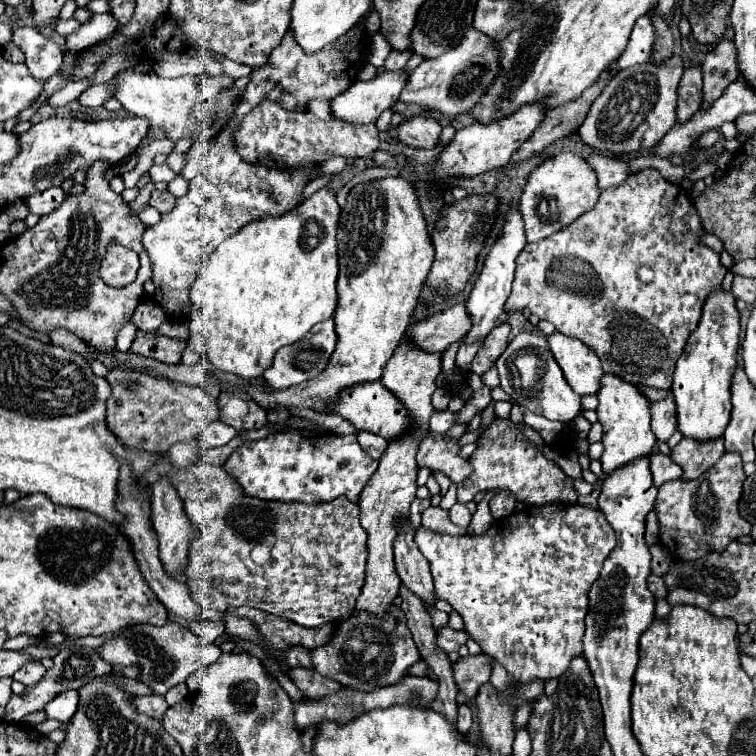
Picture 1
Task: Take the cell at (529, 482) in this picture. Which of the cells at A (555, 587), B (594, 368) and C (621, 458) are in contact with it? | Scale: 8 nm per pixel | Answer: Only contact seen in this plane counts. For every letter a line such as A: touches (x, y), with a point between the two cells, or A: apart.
A: touches (550, 502)
B: apart
C: apart

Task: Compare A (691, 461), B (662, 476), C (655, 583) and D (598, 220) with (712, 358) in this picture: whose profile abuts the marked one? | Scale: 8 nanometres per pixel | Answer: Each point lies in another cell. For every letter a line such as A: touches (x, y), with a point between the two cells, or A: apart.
A: touches (702, 441)
B: apart
C: apart
D: touches (689, 336)

